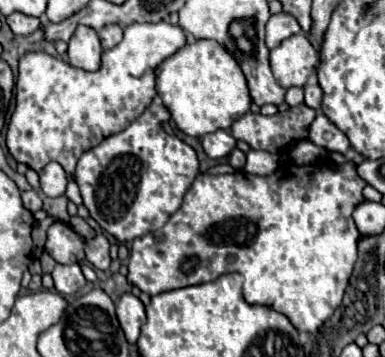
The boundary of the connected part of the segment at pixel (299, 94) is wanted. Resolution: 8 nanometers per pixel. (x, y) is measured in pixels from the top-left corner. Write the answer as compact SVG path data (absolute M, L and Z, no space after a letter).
M290 87L288 93L286 93L286 103L288 103L290 107L296 107L296 105L300 105L302 101L304 101L304 89L302 89L302 87Z

